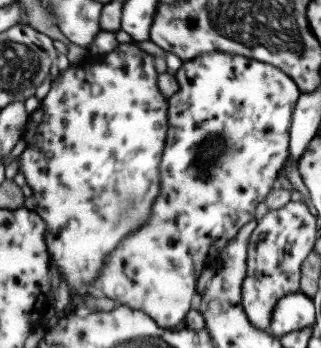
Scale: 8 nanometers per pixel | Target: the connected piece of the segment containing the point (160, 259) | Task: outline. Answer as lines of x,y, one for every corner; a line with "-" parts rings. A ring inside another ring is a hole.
212,51
196,55
190,60
182,61
181,67
173,75
178,82
178,92
166,99
166,103
168,103
168,107
166,107
168,124
166,124
162,160
160,160
160,168
158,168
159,189
157,197
154,198
151,204
148,222
146,222
146,226
142,224
138,230
130,232
130,236
124,237
118,246
113,248
109,257
98,269
90,288
90,290
110,298
110,300
120,305
126,305
134,310
144,312
163,329
173,329
178,322
184,320
186,313
191,309
190,305
195,295
196,281
202,268
214,263
216,258
221,256
224,251
225,244
233,240
242,226
254,219
254,208
274,187
272,182
278,174
282,173
283,165
289,154
289,129
292,110
294,110
294,105
296,105
296,100
300,94
298,88
293,84
293,80
287,74
284,74
279,67
229,52

